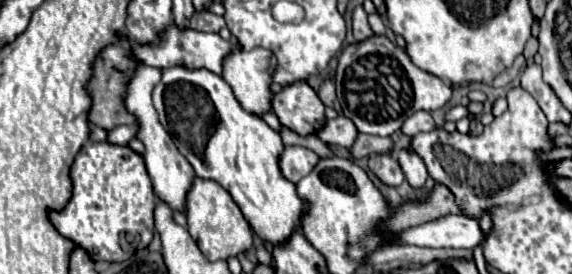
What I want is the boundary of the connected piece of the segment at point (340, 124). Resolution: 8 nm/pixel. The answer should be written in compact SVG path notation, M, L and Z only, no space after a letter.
M338 116L336 120L328 120L318 132L318 138L322 138L326 144L338 144L338 146L354 146L358 138L358 130L354 128L354 122L346 116Z

